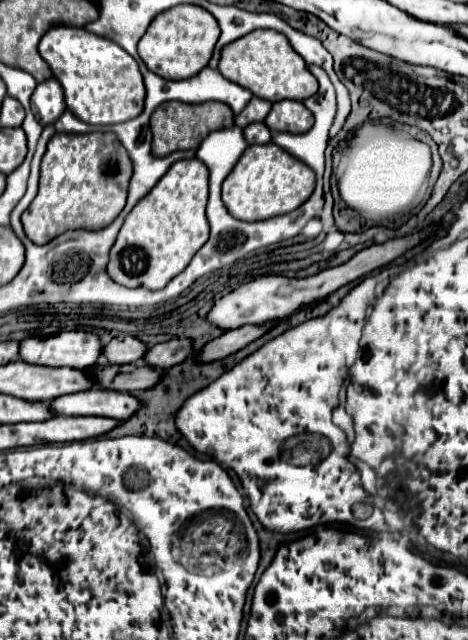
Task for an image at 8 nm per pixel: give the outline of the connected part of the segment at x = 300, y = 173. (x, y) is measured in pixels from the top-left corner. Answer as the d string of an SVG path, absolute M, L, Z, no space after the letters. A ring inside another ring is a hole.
M254 144L244 150L232 172L222 184L222 202L226 210L238 220L266 220L288 214L304 204L314 192L316 176L312 168L290 156L276 144Z

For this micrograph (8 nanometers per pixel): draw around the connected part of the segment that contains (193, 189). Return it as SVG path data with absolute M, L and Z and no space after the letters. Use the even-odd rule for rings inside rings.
M198 158L178 160L176 164L172 164L170 170L160 178L160 182L126 216L126 222L120 228L118 238L110 250L110 262L108 262L110 278L128 288L136 286L144 286L148 290L164 288L174 276L178 276L190 264L192 256L208 240L208 220L204 212L206 200L208 200L208 168Z

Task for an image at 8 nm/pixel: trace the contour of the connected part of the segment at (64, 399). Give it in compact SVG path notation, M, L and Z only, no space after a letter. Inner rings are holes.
M96 386L92 390L60 396L48 406L52 416L106 416L114 420L130 418L138 408L140 402L132 394L98 390Z

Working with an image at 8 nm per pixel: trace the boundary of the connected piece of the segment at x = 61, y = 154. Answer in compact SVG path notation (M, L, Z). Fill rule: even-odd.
M60 134L48 142L42 158L40 190L22 214L24 232L34 244L46 244L66 230L98 230L108 226L124 208L132 176L130 158L116 134Z

